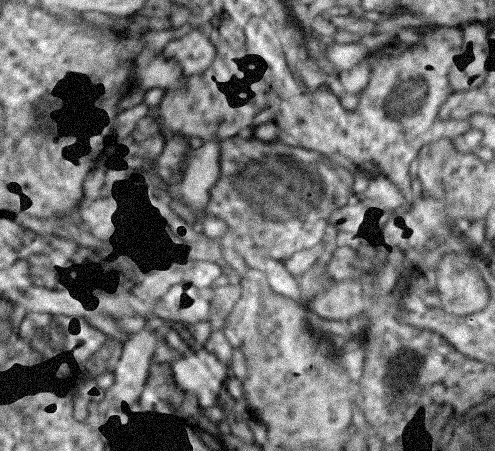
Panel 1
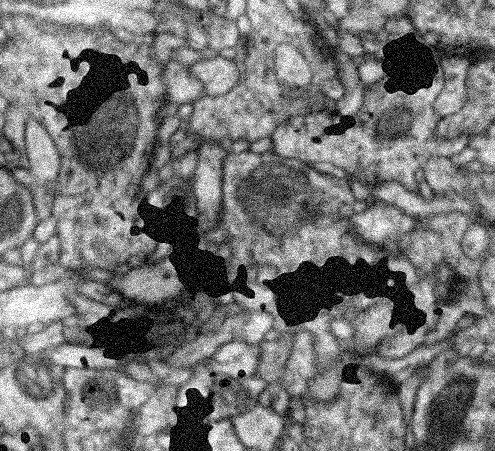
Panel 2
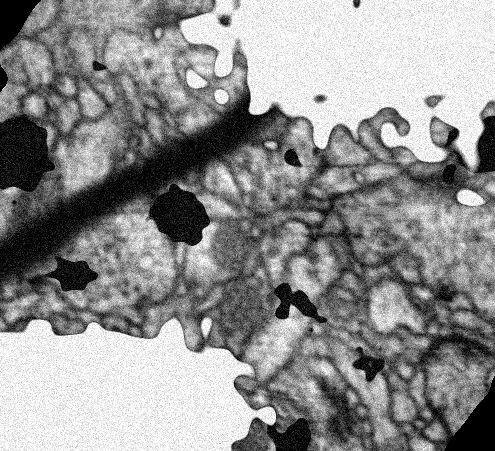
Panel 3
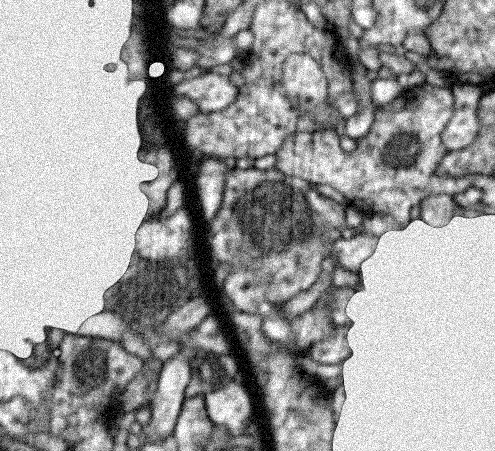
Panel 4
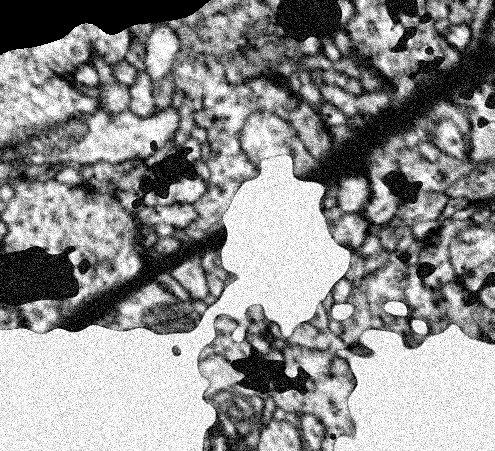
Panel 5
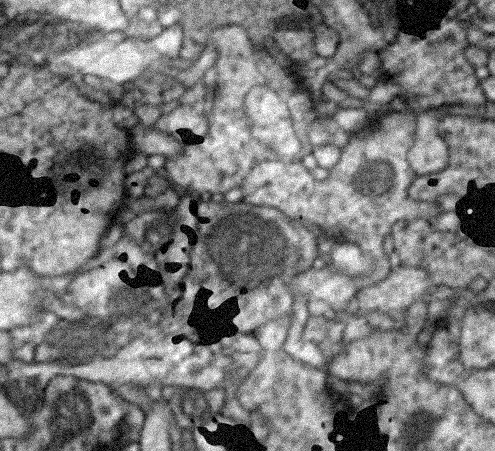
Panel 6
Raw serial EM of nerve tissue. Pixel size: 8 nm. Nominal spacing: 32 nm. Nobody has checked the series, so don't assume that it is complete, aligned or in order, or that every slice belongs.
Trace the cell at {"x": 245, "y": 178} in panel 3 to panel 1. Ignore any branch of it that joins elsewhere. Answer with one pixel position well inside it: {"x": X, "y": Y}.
{"x": 216, "y": 229}

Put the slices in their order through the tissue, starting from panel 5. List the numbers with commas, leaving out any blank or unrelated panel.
5, 3, 6, 1, 4, 2

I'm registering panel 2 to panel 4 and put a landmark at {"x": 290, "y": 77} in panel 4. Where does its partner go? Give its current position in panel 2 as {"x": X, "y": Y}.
{"x": 279, "y": 66}

